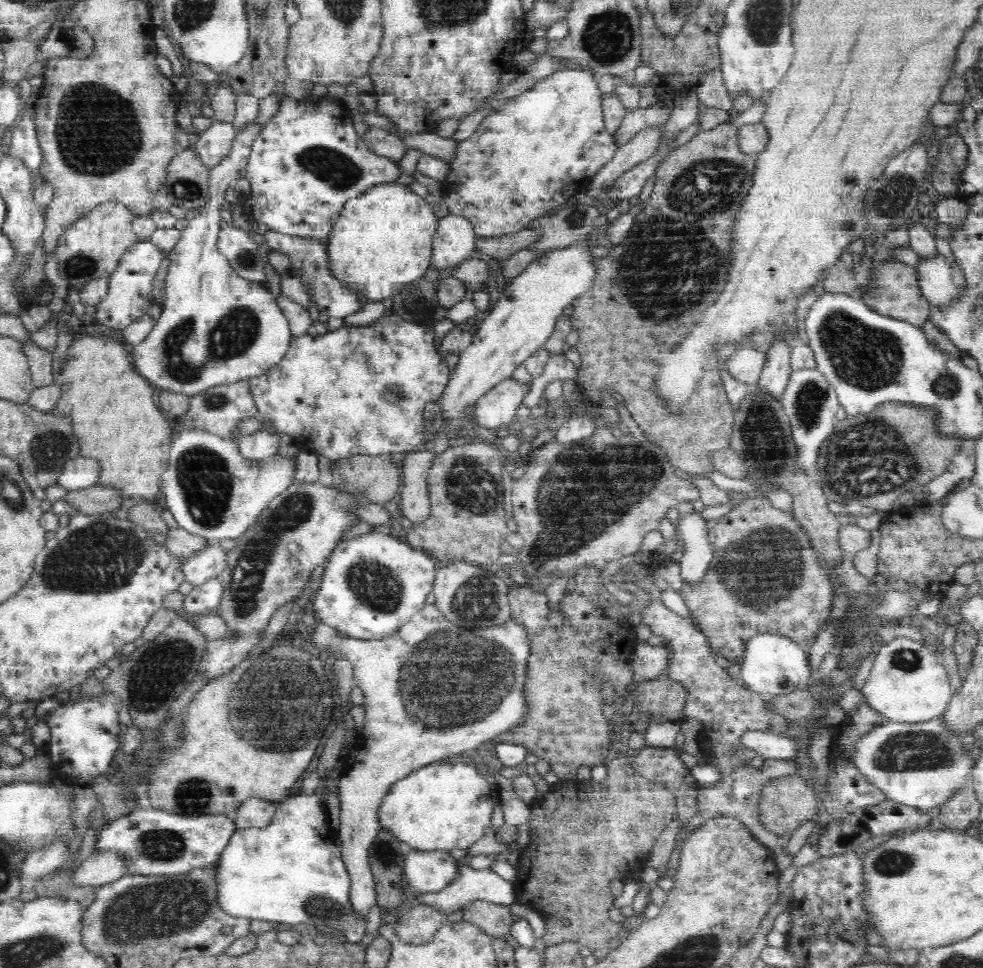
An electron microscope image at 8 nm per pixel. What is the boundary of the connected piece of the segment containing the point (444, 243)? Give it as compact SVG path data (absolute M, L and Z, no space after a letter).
M449 215L438 220L433 236L432 268L450 273L475 251L475 230L463 216Z

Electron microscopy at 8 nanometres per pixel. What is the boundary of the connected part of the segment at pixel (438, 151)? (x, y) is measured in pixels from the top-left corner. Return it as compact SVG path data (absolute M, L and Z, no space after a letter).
M436 133L408 135L401 138L408 149L416 149L423 154L450 162L456 156L457 143L453 137L444 138Z

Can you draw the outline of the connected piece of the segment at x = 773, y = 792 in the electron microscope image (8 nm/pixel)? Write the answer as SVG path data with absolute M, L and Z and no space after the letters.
M794 774L772 779L764 786L757 799L760 822L778 837L782 834L791 834L794 830L798 830L802 822L811 819L816 821L818 806L816 798L814 790L806 785L801 776Z

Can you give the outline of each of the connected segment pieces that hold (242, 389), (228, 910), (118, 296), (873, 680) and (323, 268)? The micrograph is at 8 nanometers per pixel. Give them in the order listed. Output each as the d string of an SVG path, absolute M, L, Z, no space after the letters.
M249 379L226 385L212 386L200 394L193 395L187 412L182 415L180 423L183 429L200 429L222 438L235 440L235 430L245 418L259 416L259 410L251 393Z
M299 793L277 803L276 812L264 828L236 828L216 863L216 900L220 910L234 918L267 920L296 926L306 924L320 932L338 931L347 942L361 942L366 934L366 915L351 908L351 879L341 857L341 848L322 836L322 826L328 824L324 799L318 795Z
M138 240L132 244L131 248L124 252L116 270L109 276L108 294L97 305L95 312L97 321L107 327L124 330L132 322L136 322L136 319L144 316L153 305L150 302L152 293L155 292L152 284L154 284L154 276L156 276L163 259L163 252L150 240Z
M894 637L878 648L872 672L861 693L865 702L889 721L921 723L942 716L953 691L947 669L934 651L908 637Z
M268 230L264 236L269 251L278 251L290 259L290 272L293 276L300 278L309 298L322 314L327 314L330 318L344 318L360 312L370 301L364 294L356 293L356 289L346 289L344 284L336 280L334 273L330 271L330 265L328 265L329 257L327 256L327 243L325 241L293 237L275 230Z

